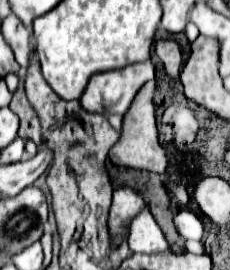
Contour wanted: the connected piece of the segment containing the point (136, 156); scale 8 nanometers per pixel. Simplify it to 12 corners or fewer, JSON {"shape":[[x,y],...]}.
{"shape":[[152,80],[124,116],[112,164],[166,172]]}

